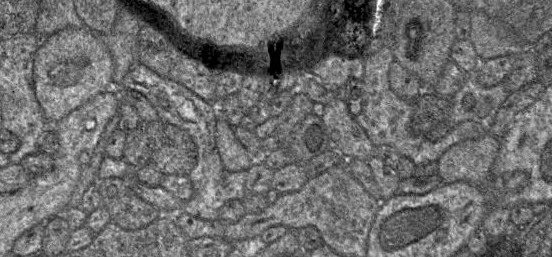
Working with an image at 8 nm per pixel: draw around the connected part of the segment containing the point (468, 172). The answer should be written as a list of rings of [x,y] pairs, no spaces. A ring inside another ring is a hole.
[[[490,133],[457,143],[438,159],[437,175],[445,184],[464,181],[488,191],[491,168],[499,150],[500,139]]]

